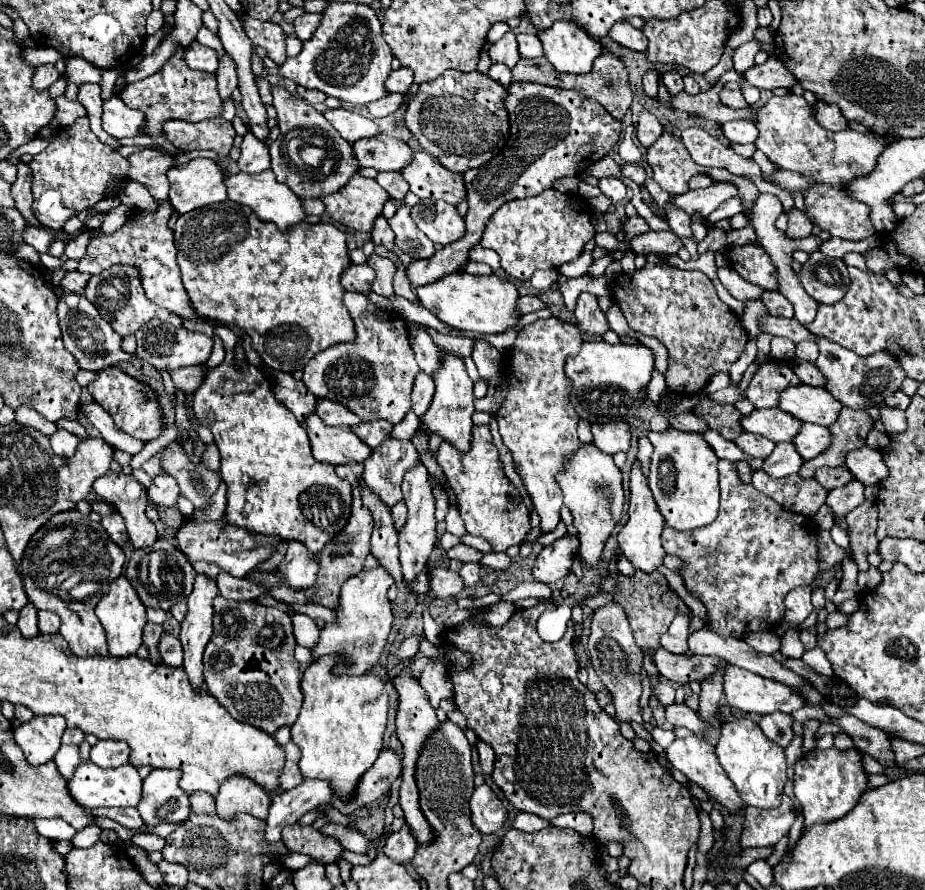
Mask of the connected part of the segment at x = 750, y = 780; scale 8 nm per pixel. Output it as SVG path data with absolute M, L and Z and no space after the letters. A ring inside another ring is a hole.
M748 717L732 719L722 725L722 737L716 745L716 757L726 775L736 785L740 797L758 809L772 809L778 807L782 801L784 785L788 781L786 777L786 757L784 749L776 747L758 727L756 721Z

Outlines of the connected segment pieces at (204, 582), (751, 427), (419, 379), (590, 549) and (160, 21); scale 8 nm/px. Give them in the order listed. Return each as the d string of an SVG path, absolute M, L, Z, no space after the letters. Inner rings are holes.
M198 575L194 581L194 591L188 597L188 613L182 621L182 629L178 635L184 651L182 667L192 687L196 687L194 689L196 693L206 691L204 675L202 675L204 669L202 653L208 639L212 637L212 601L216 595L218 595L216 581L206 575Z
M754 409L750 415L740 419L740 425L748 433L758 433L774 443L780 443L790 441L802 423L798 419L792 419L792 415L780 409L760 409L760 411Z
M418 371L414 377L414 389L412 389L412 411L422 417L428 403L432 401L434 395L434 381L428 373Z
M592 443L580 445L580 449L564 461L564 469L556 475L556 483L562 489L564 505L574 515L574 527L578 529L578 539L580 539L580 557L588 565L598 565L602 547L608 535L612 533L614 525L618 523L624 505L620 469L614 465L610 455L604 455Z
M154 9L154 11L148 15L146 31L148 31L148 35L154 35L154 33L158 33L162 27L164 27L164 13L162 13L160 9Z

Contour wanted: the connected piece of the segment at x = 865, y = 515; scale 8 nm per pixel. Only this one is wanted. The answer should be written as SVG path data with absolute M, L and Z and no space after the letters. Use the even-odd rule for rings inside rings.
M870 503L856 507L846 517L848 537L850 537L850 545L852 545L852 559L860 571L868 571L868 567L870 567L868 555L878 548L876 521L878 521L878 511Z

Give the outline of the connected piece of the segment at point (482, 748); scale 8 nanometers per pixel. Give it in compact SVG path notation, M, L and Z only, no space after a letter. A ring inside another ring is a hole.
M478 741L476 743L476 749L478 749L478 755L480 755L482 771L486 775L490 775L492 773L492 767L494 767L494 751L492 751L492 747L488 743L484 743L484 741Z

